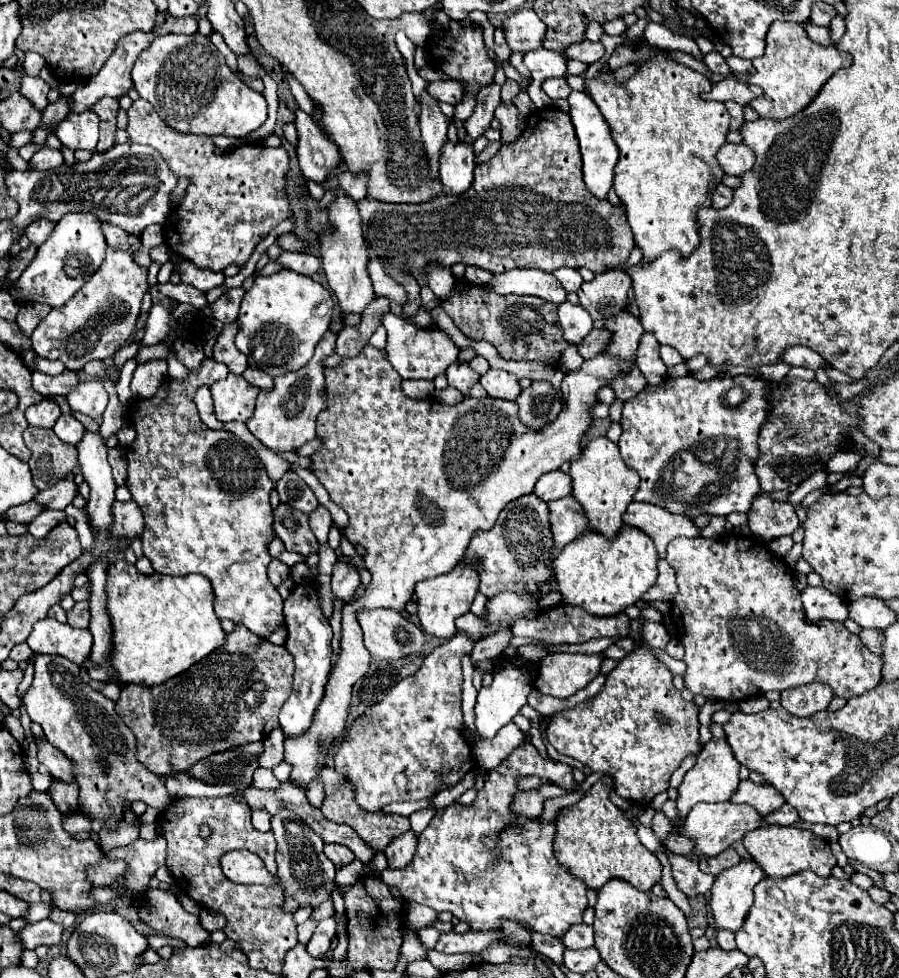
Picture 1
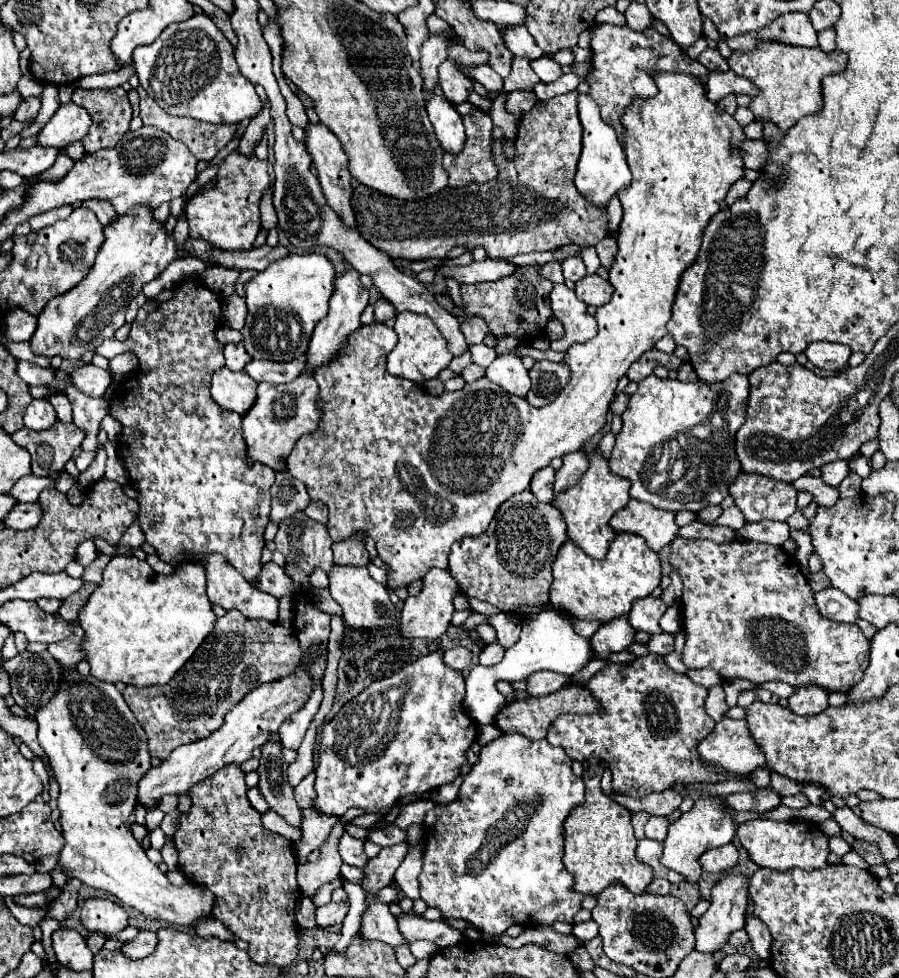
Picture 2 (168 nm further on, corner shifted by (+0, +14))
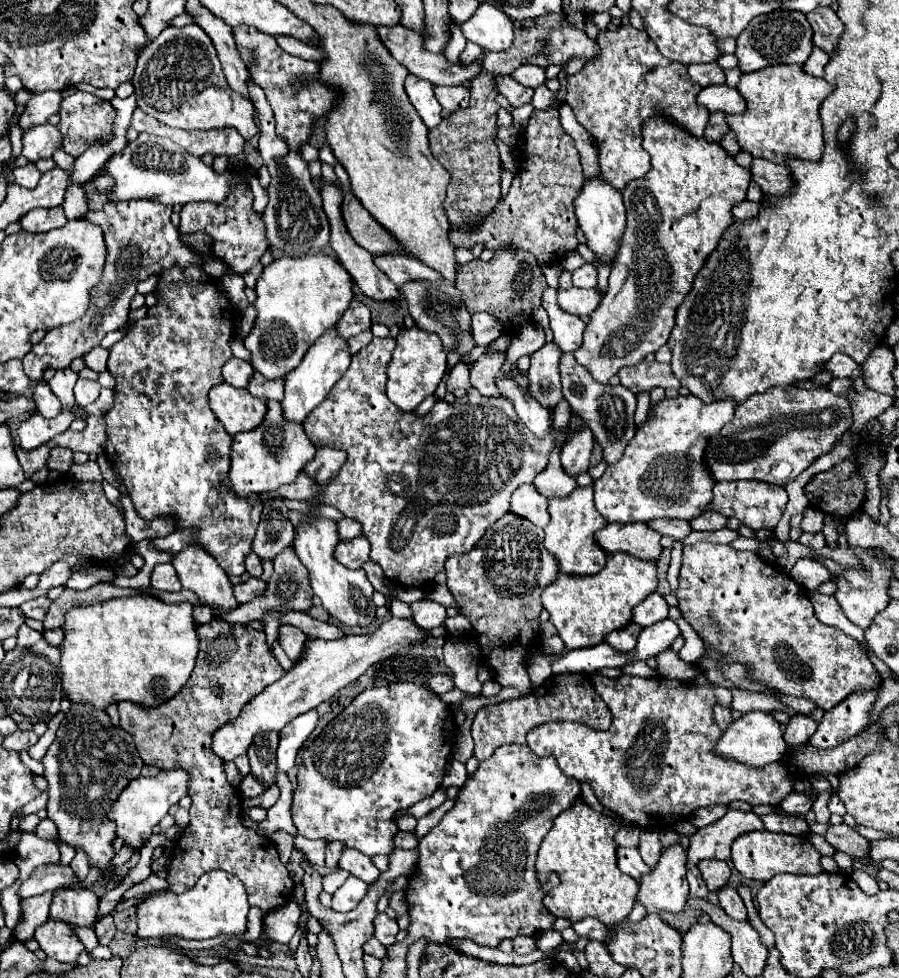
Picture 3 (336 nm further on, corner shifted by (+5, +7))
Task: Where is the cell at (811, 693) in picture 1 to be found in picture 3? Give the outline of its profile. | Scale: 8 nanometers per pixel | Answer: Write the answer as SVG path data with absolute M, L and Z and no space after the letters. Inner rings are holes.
M795 714L791 716L787 728L785 728L785 742L789 748L795 748L803 742L807 742L817 730L817 722L809 714Z

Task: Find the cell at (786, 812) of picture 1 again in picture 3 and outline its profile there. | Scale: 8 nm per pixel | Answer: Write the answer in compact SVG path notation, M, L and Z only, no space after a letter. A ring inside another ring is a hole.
M799 792L787 794L781 802L781 808L787 814L801 814L801 816L805 816L811 810L811 806L813 806L813 800L807 794L799 794Z

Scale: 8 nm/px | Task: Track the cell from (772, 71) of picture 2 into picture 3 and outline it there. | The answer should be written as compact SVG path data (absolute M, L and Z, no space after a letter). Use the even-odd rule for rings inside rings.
M775 64L755 72L741 74L739 94L747 100L745 114L729 114L727 124L737 132L739 146L755 158L785 164L787 154L803 160L819 160L823 154L823 126L819 106L835 88L823 78L811 76L801 64Z

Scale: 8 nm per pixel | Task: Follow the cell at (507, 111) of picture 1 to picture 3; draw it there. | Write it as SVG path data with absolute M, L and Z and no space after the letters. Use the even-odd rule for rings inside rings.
M395 24L395 26L379 26L379 36L383 40L383 44L387 44L389 52L415 76L429 80L431 84L439 84L439 86L461 86L463 82L471 82L479 76L481 72L481 64L479 62L471 62L469 66L463 64L451 64L445 56L435 56L433 52L427 52L423 48L423 36L417 30L411 30L403 24Z

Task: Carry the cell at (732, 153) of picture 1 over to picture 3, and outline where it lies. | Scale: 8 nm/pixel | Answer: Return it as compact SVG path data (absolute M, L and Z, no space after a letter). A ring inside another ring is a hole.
M753 158L751 178L761 186L765 194L773 194L773 196L789 194L789 190L793 188L789 170L783 164L775 164L761 158Z

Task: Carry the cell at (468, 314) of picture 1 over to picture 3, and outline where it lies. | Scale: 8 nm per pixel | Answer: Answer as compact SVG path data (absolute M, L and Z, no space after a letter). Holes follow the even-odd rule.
M497 252L489 262L471 260L459 266L457 284L463 292L463 302L471 314L489 312L493 314L505 330L507 336L515 336L517 330L533 322L533 310L541 306L541 294L547 288L545 276L537 260L527 252Z

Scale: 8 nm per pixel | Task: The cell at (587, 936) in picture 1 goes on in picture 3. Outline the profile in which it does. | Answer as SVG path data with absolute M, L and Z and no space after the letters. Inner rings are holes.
M583 918L583 920L577 920L577 922L573 922L573 926L571 926L575 932L577 932L577 936L579 938L589 938L589 940L599 940L599 942L603 942L605 938L607 938L607 932L605 932L605 924L603 922L599 922L597 918Z

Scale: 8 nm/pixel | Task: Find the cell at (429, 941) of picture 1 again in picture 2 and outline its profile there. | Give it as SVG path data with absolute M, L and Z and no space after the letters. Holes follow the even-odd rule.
M416 941L416 943L410 943L410 951L416 959L430 959L438 951L438 947L432 941Z

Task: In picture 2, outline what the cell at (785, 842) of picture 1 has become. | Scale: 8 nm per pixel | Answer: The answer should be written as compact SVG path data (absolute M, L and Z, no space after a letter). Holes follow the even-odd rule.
M756 819L756 821L746 821L738 825L736 837L740 839L742 847L748 851L750 859L758 867L768 867L774 871L788 871L788 869L822 869L828 865L826 857L830 853L828 849L828 837L820 831L816 823L806 823L806 821L770 821L770 819Z

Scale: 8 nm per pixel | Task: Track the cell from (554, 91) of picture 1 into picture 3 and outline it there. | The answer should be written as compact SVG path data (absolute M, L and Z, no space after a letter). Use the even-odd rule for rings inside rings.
M523 64L519 66L513 74L511 74L519 84L529 86L529 88L537 88L541 84L545 84L545 68L541 66L533 66L533 64Z

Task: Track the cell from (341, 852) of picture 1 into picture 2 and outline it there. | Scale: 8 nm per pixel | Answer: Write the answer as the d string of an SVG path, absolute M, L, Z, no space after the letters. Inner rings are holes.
M344 833L344 837L340 839L340 855L344 863L360 869L364 869L364 865L368 863L368 857L364 853L364 843L360 839L350 837L348 833Z

